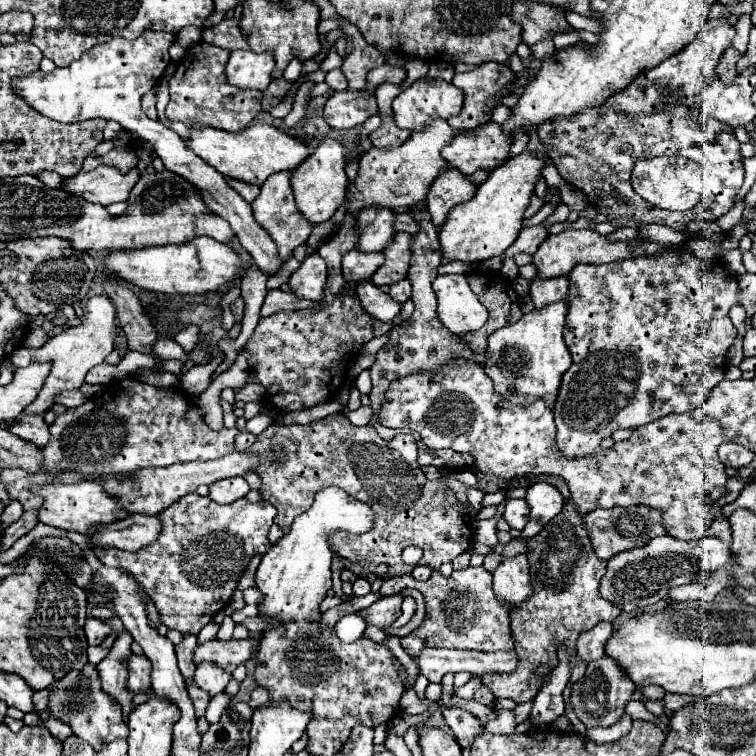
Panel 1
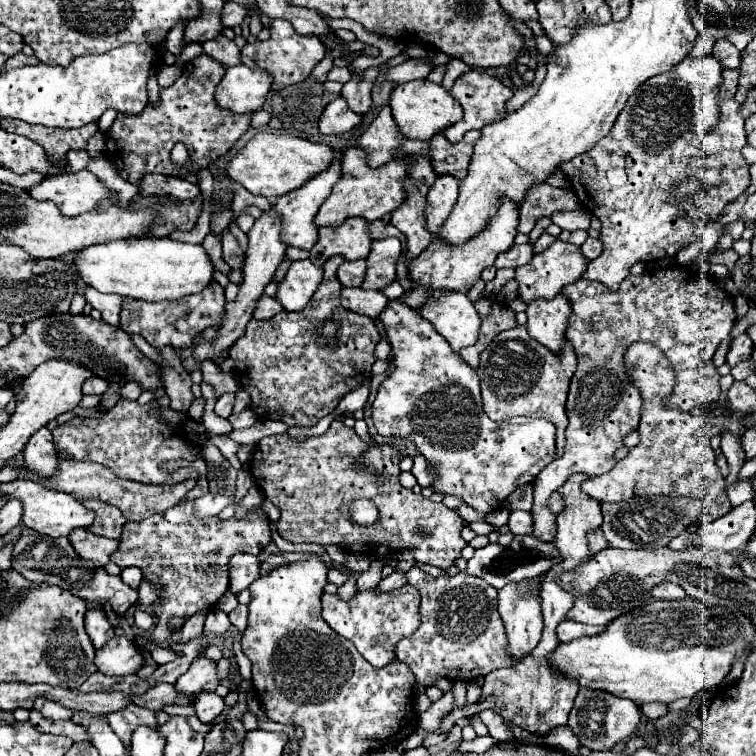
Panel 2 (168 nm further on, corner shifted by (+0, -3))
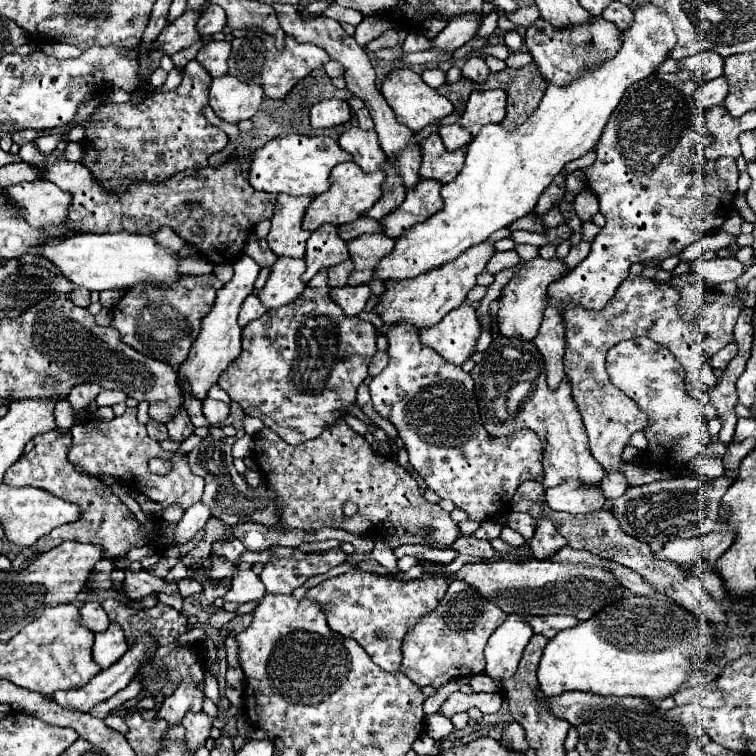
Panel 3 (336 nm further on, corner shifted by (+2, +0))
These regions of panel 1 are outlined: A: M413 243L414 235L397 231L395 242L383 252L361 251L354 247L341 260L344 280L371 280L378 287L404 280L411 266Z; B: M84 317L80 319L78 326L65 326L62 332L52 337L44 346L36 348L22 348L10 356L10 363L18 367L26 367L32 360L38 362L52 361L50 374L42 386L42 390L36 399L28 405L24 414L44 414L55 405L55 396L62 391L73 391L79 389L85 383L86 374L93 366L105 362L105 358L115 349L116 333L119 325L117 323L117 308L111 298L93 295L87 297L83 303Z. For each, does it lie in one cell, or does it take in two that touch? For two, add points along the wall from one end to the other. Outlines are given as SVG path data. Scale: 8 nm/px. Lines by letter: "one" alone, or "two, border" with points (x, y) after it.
A: two, border (383, 252), (383, 264), (370, 279)
B: one

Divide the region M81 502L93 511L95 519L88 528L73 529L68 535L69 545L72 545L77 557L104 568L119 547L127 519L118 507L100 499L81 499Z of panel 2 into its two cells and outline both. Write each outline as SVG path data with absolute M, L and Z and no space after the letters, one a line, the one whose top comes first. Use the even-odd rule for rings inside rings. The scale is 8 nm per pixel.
M96 498L81 499L81 502L95 514L94 522L88 526L87 531L120 542L124 525L127 523L122 511L115 505L104 503Z
M87 528L73 529L68 535L69 545L72 545L77 557L90 560L94 565L105 567L110 556L116 552L119 542L107 537L96 536L89 533Z

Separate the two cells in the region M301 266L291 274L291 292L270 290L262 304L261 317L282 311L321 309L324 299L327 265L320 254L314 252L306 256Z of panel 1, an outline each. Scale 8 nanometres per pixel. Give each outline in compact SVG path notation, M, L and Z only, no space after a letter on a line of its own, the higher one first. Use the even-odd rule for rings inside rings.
M314 252L306 256L301 266L291 274L289 282L291 292L299 298L321 302L324 299L327 265L320 254Z
M270 290L262 304L261 317L282 311L321 309L321 302L299 298L292 292L282 290Z

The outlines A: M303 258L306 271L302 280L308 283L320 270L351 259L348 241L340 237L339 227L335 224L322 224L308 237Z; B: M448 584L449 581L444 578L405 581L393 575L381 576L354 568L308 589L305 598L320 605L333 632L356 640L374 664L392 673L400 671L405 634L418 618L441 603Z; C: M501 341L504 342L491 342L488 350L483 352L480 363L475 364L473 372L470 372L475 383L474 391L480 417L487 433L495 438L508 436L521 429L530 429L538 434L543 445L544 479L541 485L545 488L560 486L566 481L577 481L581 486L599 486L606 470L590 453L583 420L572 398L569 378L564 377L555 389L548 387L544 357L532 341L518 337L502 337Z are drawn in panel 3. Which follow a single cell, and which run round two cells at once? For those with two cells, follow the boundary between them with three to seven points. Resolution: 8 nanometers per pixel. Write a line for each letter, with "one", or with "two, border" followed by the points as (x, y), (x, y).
A: one
B: one
C: one

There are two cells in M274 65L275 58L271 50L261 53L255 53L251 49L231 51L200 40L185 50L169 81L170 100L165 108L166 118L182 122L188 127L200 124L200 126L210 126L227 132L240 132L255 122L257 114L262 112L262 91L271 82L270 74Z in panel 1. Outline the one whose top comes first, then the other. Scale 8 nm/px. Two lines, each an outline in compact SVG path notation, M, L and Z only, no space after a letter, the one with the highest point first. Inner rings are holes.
M200 40L185 50L185 54L177 63L175 73L169 81L170 100L166 106L166 118L182 122L186 126L200 124L219 128L227 132L240 132L255 122L257 114L261 113L262 91L253 89L241 89L228 82L225 67L230 57L231 50L220 48L212 43Z
M239 49L231 51L225 74L228 82L238 88L263 91L271 82L274 65L271 50L255 53L251 49Z

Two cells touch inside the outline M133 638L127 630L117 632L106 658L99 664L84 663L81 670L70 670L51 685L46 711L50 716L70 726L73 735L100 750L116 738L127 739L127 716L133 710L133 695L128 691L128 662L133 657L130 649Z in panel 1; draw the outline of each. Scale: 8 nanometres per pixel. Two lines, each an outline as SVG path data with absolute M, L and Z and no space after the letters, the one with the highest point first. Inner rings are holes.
M127 630L117 632L106 658L97 664L104 691L108 691L116 701L119 701L123 711L124 721L133 710L133 695L128 691L128 662L133 657L130 649L133 638Z
M90 662L84 663L81 670L68 671L51 685L46 711L60 722L68 724L73 735L91 744L95 750L100 750L101 746L113 739L127 739L129 734L119 701L108 694L108 691L104 691L98 667Z

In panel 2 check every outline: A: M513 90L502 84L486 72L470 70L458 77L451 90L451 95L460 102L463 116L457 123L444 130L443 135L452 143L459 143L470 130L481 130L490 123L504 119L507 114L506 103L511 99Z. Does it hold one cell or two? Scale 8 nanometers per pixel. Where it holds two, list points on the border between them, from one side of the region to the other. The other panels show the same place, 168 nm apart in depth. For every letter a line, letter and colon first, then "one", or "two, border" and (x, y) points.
A: one

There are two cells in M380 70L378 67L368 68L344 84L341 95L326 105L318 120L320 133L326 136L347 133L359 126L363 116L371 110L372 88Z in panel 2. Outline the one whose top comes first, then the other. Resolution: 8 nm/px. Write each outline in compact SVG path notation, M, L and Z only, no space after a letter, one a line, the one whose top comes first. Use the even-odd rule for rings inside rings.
M378 67L368 68L361 74L353 74L353 77L344 84L341 97L346 100L348 107L353 113L364 116L371 110L372 88L380 70Z
M340 95L326 105L319 117L318 128L320 133L326 136L343 136L342 133L347 133L348 136L351 130L363 121L362 118L363 116L359 113L351 111L346 100Z

